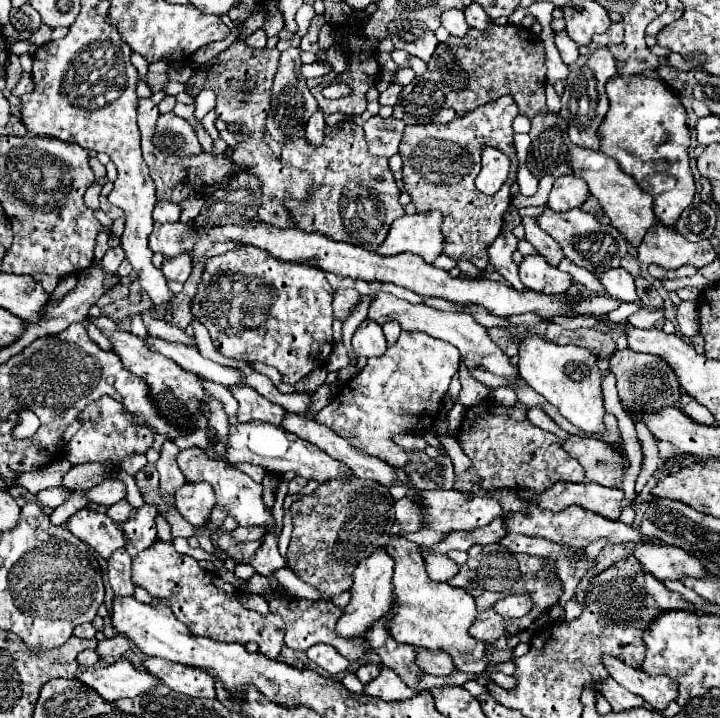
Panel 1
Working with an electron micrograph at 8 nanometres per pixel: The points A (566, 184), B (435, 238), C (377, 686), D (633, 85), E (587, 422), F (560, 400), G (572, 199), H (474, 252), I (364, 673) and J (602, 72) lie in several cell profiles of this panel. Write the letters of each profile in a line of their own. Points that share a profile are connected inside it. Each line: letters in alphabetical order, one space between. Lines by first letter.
A G
B
C
D
E F
H
I
J

